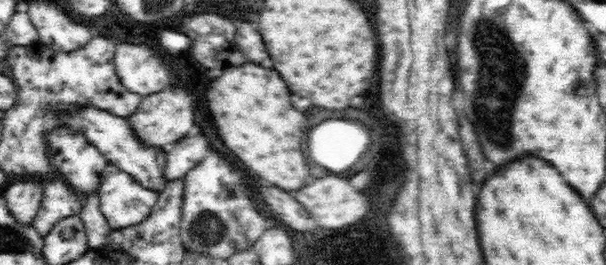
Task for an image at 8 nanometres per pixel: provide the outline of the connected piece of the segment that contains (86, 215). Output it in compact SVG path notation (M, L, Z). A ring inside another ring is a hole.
M98 193L86 195L82 200L83 206L77 216L82 220L88 245L90 249L101 249L105 244L106 234L114 229L111 229L106 223L102 212L99 210Z

